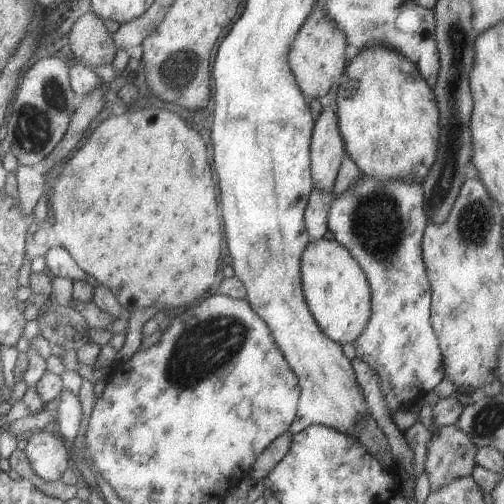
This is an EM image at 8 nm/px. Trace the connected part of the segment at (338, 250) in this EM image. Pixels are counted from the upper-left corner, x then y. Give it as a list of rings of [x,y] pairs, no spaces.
[[[321,236],[319,240],[307,242],[307,246],[299,258],[299,272],[305,304],[321,332],[339,345],[343,345],[345,342],[352,343],[363,332],[363,328],[367,326],[367,321],[371,316],[369,285],[359,263],[347,252],[347,248],[343,248],[343,245],[335,239],[327,240]]]

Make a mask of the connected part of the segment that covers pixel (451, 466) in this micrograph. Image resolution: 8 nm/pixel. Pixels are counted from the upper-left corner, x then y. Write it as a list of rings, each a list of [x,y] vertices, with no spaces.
[[[455,425],[438,426],[427,442],[424,472],[431,492],[455,478],[472,476],[476,448]]]

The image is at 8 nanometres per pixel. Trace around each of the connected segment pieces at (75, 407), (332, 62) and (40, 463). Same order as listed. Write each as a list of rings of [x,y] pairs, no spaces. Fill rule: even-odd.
[[[65,388],[59,396],[57,412],[60,432],[68,438],[69,442],[73,442],[75,436],[79,436],[82,428],[81,422],[83,422],[83,404],[79,396]]]
[[[316,6],[299,27],[288,52],[288,65],[301,94],[307,98],[319,98],[337,88],[346,69],[349,45],[345,34],[325,16],[323,8]]]
[[[45,429],[33,431],[26,439],[25,452],[33,472],[45,481],[62,480],[72,460],[65,440]]]

